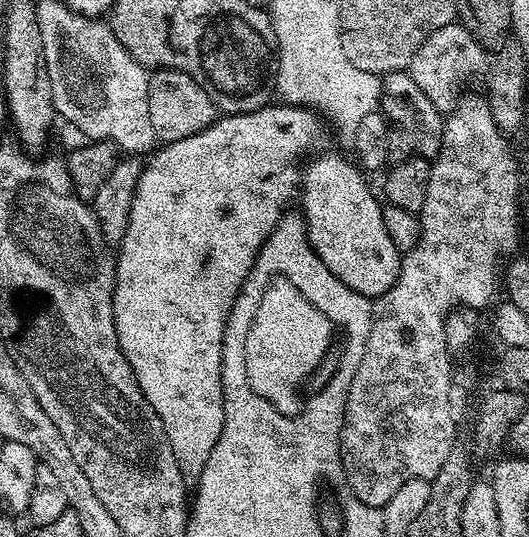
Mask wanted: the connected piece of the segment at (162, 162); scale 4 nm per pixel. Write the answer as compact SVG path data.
M271 103L265 105L262 109L257 109L251 113L231 113L229 115L219 116L218 120L214 124L210 125L204 131L200 131L196 135L192 135L188 139L180 139L179 141L172 141L163 144L161 148L157 150L145 162L142 174L138 180L138 186L134 192L134 198L132 199L132 211L128 215L128 231L124 235L122 244L117 246L116 249L116 264L114 267L114 326L116 327L116 339L120 343L120 347L124 351L124 355L128 359L128 363L132 367L132 371L136 375L136 383L140 387L140 391L144 395L144 399L148 399L148 403L152 407L152 411L156 411L156 415L161 419L164 431L168 435L168 443L172 443L172 455L176 455L176 463L180 467L182 477L186 481L187 486L197 486L200 475L204 471L204 463L208 463L208 455L212 455L212 447L216 447L216 439L220 439L220 431L224 427L224 399L222 398L222 382L224 380L224 374L222 374L222 357L224 358L224 350L222 344L224 343L224 331L226 330L226 320L230 314L230 309L234 305L234 301L238 298L238 292L242 289L242 284L246 282L246 276L252 271L254 261L258 258L258 252L262 250L262 245L270 238L270 233L278 225L278 220L284 216L287 212L290 200L294 197L294 192L302 185L302 209L301 212L304 214L304 220L306 223L306 240L310 242L310 246L317 253L319 259L324 263L324 267L328 267L328 271L332 271L332 275L336 275L336 279L340 283L344 283L352 291L356 291L360 295L365 297L376 299L384 291L388 291L393 285L398 282L398 272L402 266L403 254L398 252L398 248L392 243L392 239L388 235L388 227L384 227L384 215L382 214L383 206L378 205L378 201L374 198L374 193L370 190L370 185L366 182L367 174L363 172L361 168L353 160L349 161L346 157L341 157L338 153L318 153L310 162L306 165L306 156L317 147L322 141L322 125L323 122L320 120L319 114L313 109L304 109L300 105L287 105L285 103Z

